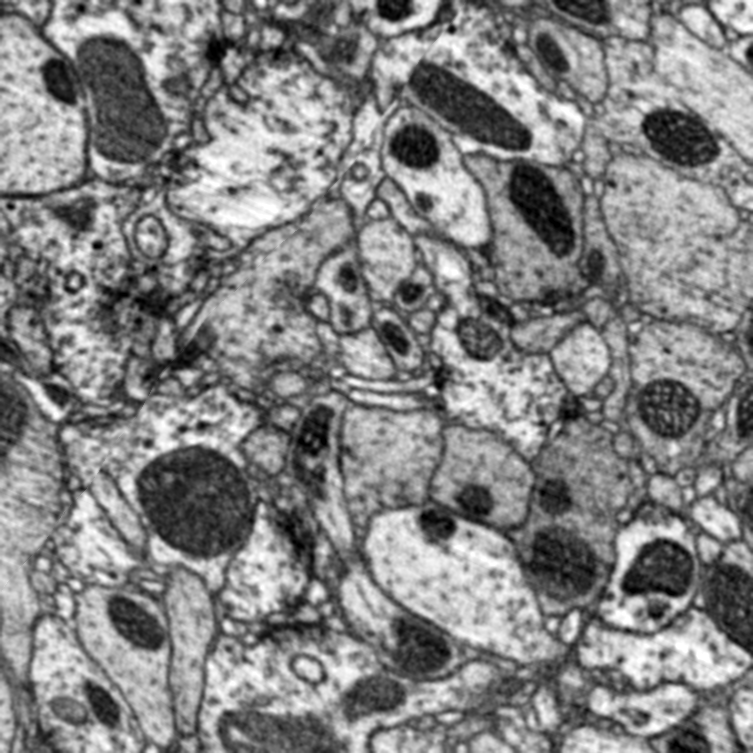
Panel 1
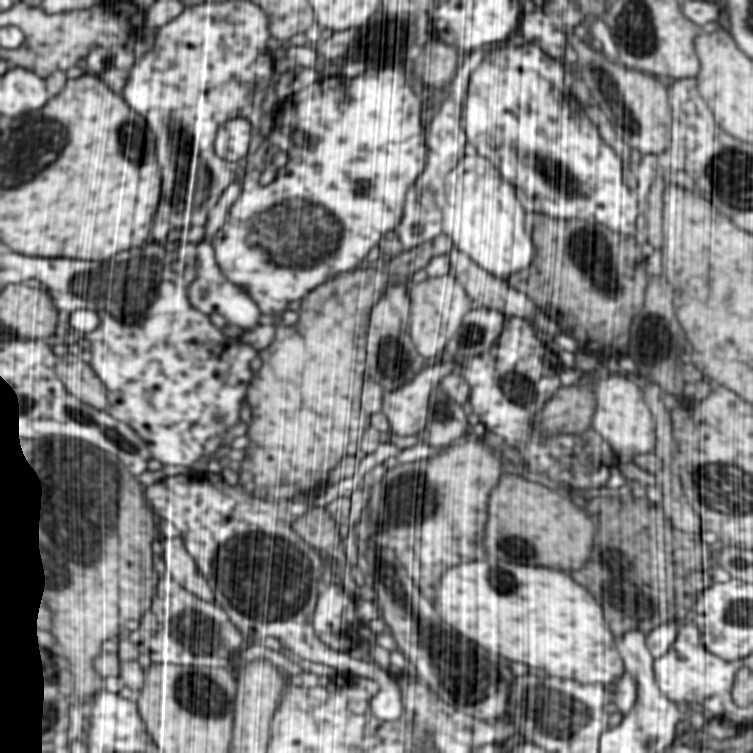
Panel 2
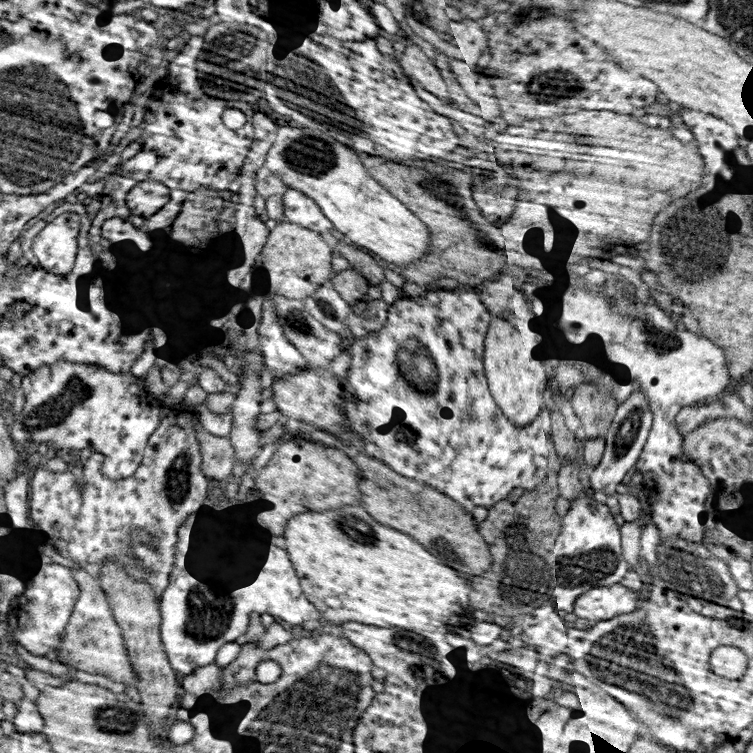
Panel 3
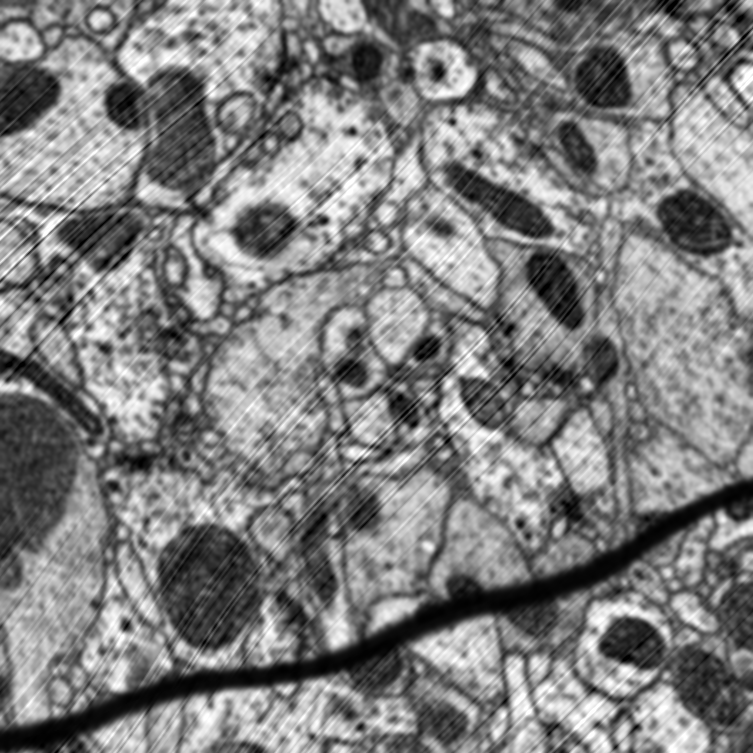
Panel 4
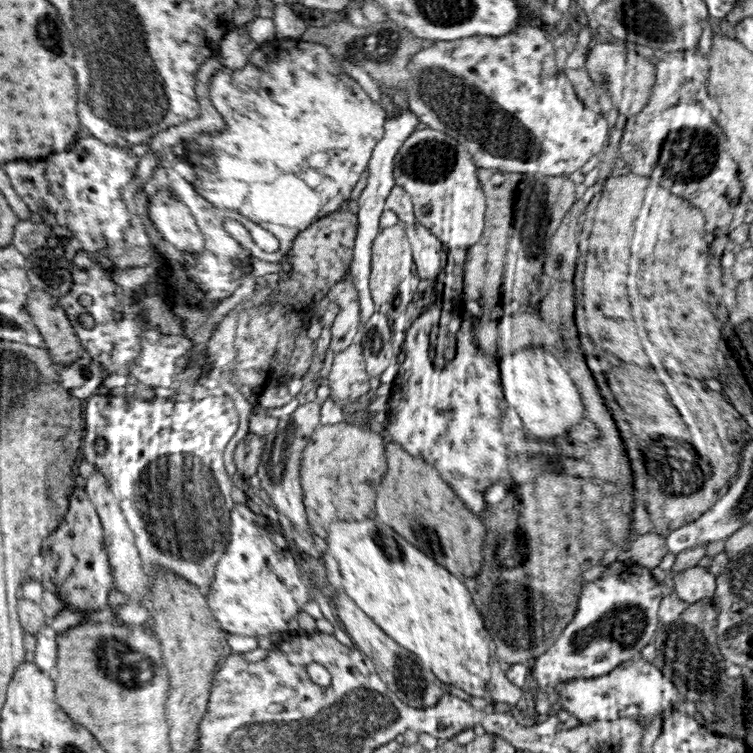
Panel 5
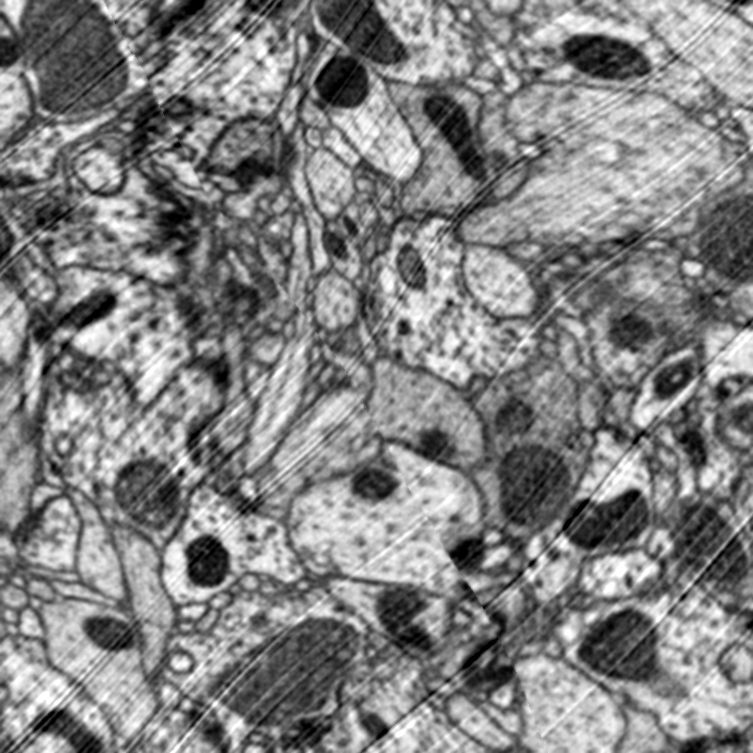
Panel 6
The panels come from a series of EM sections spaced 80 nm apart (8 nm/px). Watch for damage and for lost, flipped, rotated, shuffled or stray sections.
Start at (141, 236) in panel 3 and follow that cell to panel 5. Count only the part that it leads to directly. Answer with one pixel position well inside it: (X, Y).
(210, 277)

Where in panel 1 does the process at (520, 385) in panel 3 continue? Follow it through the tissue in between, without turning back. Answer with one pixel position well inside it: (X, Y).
(582, 360)

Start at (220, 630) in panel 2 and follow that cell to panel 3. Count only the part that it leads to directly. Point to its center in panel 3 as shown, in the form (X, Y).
(38, 619)

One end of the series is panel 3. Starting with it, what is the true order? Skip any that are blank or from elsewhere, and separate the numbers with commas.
3, 6, 5, 1, 4, 2

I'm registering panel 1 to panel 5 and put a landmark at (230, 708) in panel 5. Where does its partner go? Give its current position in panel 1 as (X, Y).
(219, 691)

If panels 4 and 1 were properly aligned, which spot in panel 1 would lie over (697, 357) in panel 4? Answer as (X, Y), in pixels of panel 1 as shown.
(694, 255)

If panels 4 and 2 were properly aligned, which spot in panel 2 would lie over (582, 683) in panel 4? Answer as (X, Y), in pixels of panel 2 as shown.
(700, 655)

